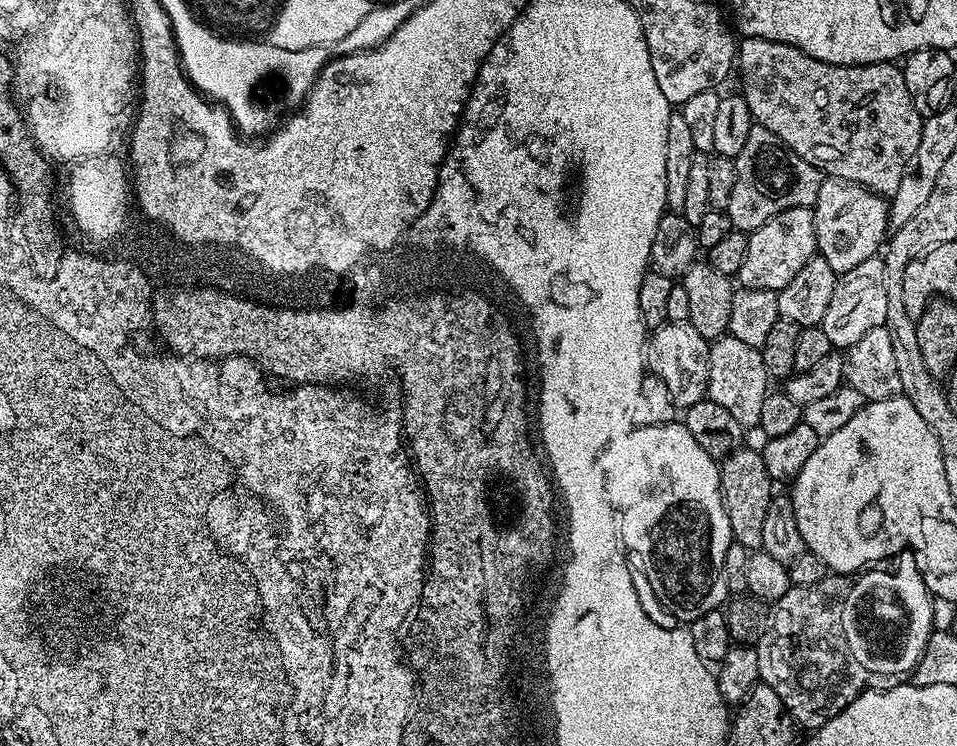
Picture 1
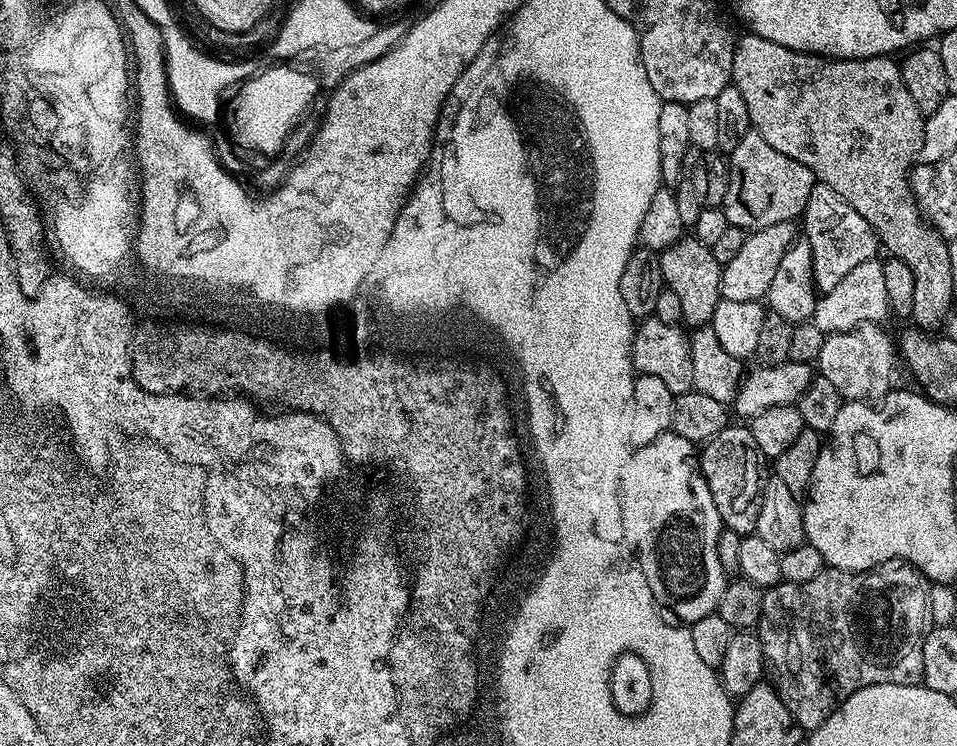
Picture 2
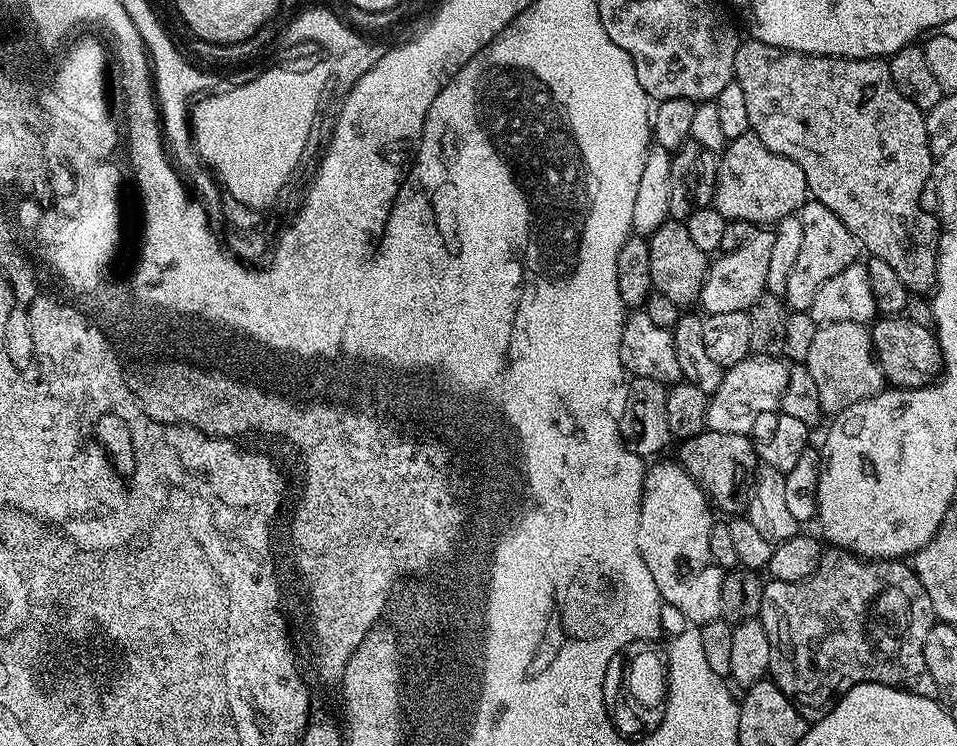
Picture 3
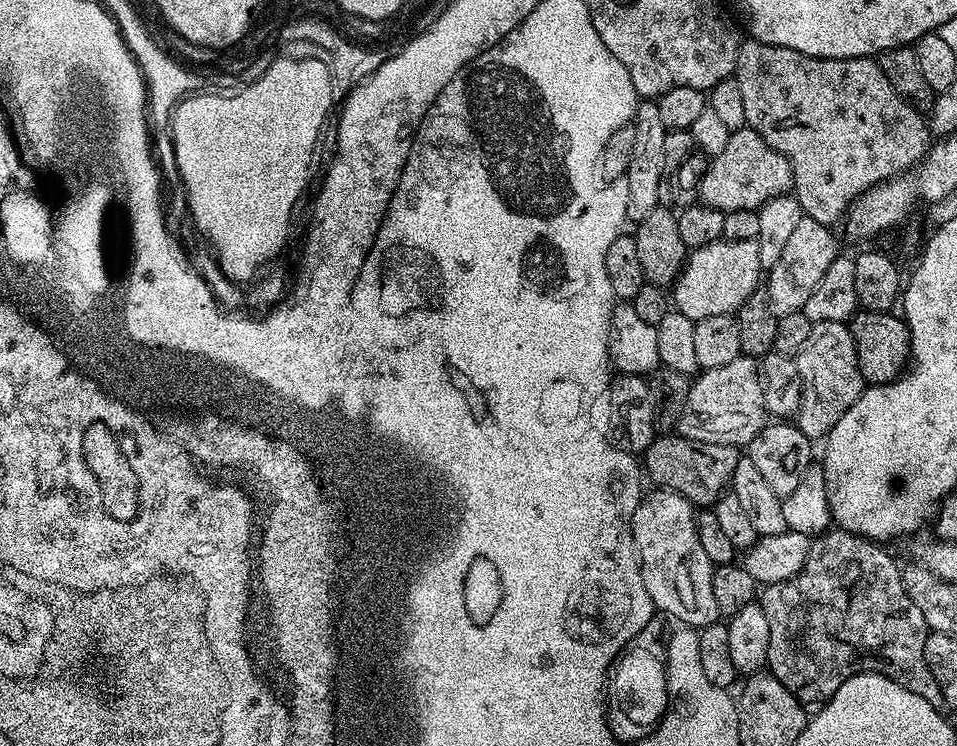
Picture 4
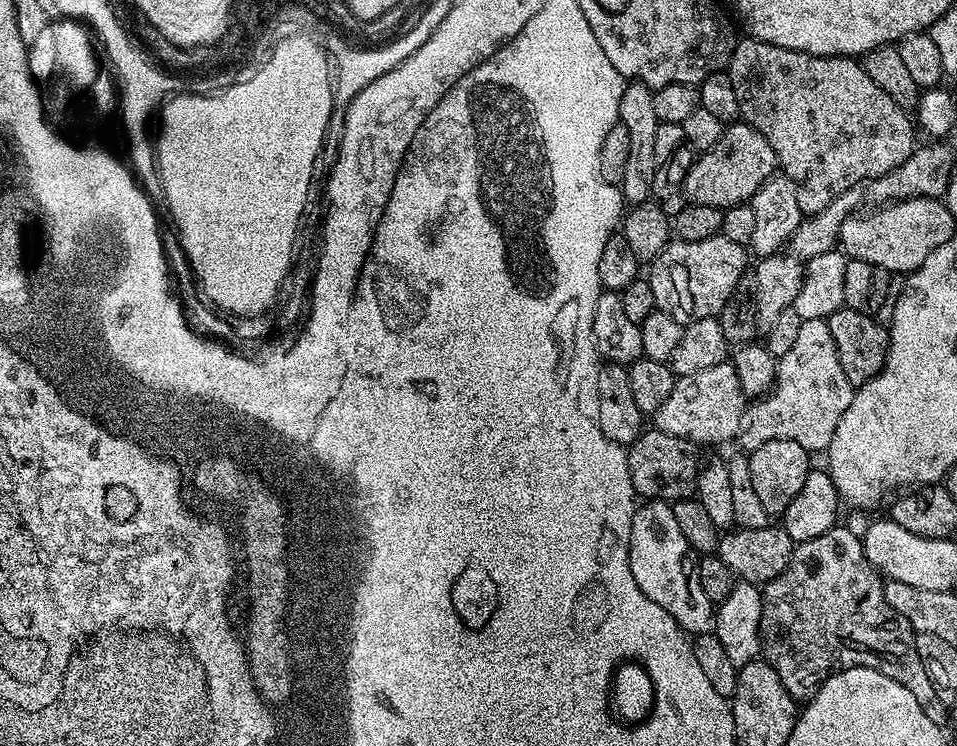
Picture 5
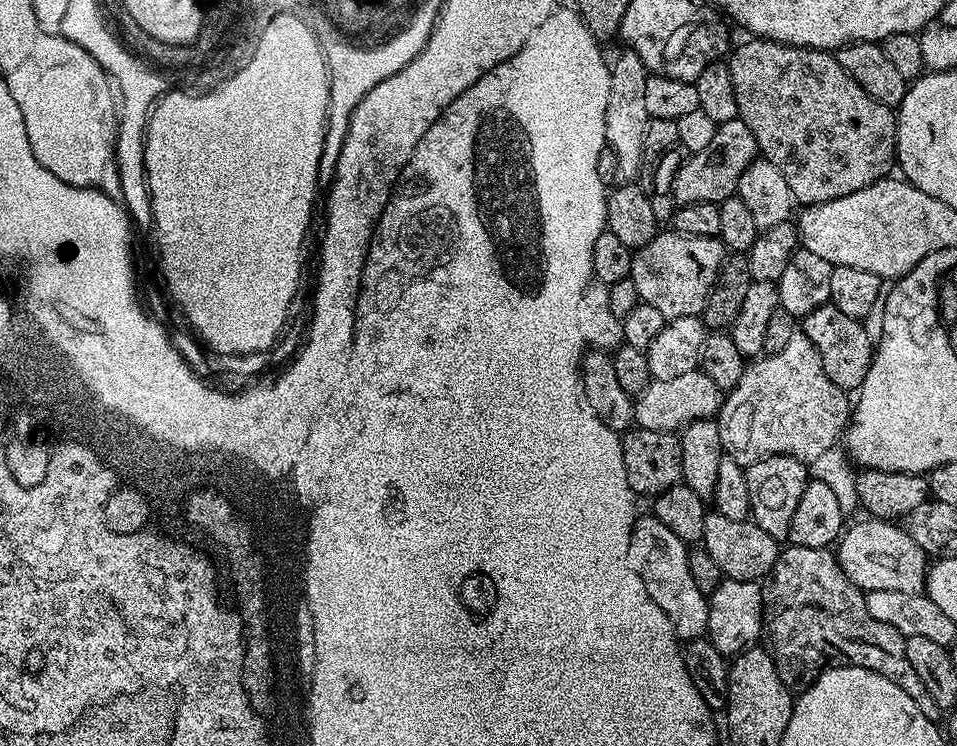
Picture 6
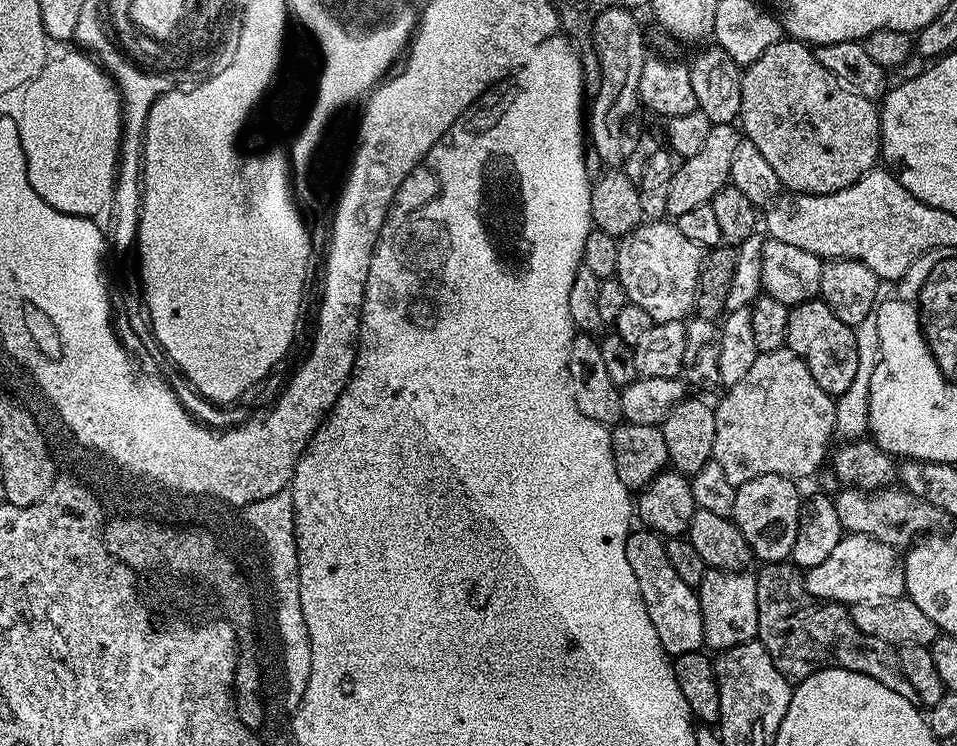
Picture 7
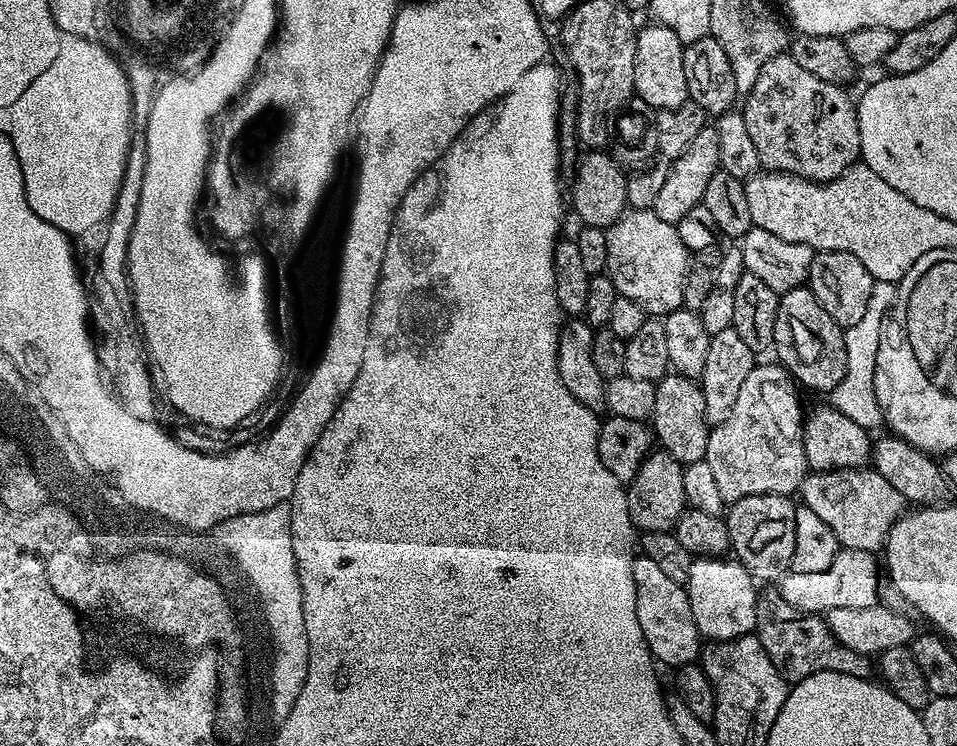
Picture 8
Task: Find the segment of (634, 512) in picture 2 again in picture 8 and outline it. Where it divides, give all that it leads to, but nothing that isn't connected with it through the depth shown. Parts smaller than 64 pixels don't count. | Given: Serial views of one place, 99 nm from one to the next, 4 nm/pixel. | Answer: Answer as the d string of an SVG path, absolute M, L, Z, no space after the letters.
M640 554L632 561L634 566L634 586L636 587L636 609L638 622L644 631L649 645L656 644L696 644L702 637L694 622L694 614L690 610L690 598L687 587L664 573L658 562Z

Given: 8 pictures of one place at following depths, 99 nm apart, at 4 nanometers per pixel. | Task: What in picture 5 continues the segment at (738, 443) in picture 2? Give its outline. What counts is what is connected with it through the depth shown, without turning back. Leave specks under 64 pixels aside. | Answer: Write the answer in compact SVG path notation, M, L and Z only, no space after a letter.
M655 426L640 433L627 449L630 478L637 493L648 500L677 500L689 499L697 491L696 481L702 467L697 445L686 438L678 438L674 434L666 434Z

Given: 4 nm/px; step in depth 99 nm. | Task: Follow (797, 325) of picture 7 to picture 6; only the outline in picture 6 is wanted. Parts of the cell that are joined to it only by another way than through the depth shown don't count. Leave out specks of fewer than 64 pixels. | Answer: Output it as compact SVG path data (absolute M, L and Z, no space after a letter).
M829 302L803 317L802 331L818 350L822 358L822 368L826 370L830 382L845 390L859 389L870 370L874 355L874 340L868 335L867 327L861 321L850 318L850 314L842 314L838 306Z

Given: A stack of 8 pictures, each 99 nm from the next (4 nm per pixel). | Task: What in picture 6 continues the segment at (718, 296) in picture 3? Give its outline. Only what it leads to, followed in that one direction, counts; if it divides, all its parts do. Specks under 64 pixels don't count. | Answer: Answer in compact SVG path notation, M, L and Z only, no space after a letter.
M675 230L667 231L661 231L645 248L635 249L631 275L635 289L643 303L662 310L668 320L700 316L724 266L726 249L719 239L710 236L684 236Z

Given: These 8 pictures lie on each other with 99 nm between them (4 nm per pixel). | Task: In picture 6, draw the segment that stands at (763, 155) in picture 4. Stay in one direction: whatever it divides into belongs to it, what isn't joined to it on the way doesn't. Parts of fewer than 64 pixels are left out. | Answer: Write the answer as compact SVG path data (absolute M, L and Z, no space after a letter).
M739 118L716 125L714 139L706 150L693 152L681 163L670 185L672 199L677 205L694 202L710 202L720 204L731 196L737 195L740 179L752 161L757 159L758 145L754 134L750 134L750 126Z

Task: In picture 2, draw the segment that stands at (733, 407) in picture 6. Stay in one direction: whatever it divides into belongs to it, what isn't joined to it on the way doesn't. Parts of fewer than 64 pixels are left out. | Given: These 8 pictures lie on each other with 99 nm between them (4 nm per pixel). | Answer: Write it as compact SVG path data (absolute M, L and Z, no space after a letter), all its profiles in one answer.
M860 324L849 332L825 335L818 372L845 401L879 402L893 391L892 375L896 372L896 364L898 368L898 352L893 337L891 340L882 329L880 324Z

